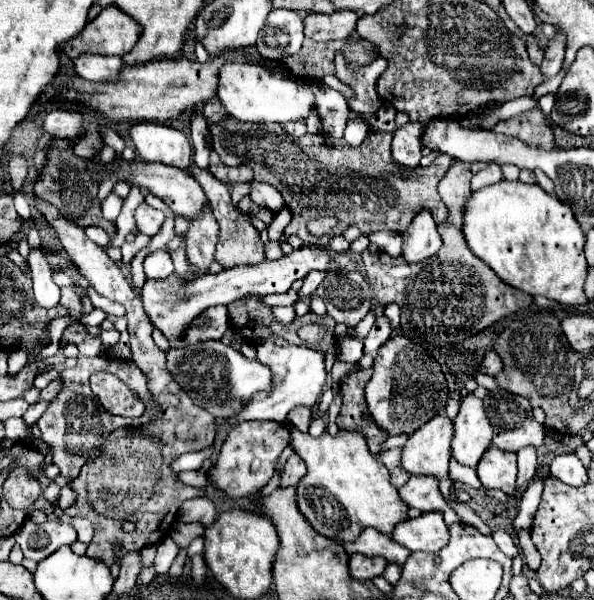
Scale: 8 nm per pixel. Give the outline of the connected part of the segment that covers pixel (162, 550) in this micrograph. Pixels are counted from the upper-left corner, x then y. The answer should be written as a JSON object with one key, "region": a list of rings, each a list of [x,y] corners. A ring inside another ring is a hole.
{"region":[[[163,537],[157,543],[157,557],[155,557],[157,573],[167,573],[171,563],[173,563],[173,559],[177,557],[177,553],[179,553],[179,545],[171,537]]]}

